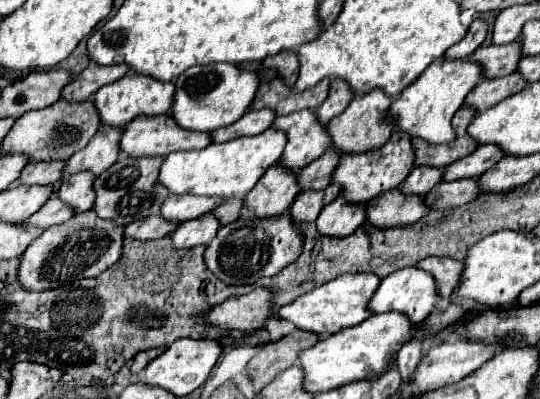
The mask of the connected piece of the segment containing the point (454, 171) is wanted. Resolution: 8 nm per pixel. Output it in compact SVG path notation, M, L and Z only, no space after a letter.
M483 144L469 156L453 162L445 170L445 180L461 180L461 178L479 178L483 172L493 168L503 158L503 152L495 148L495 144Z

